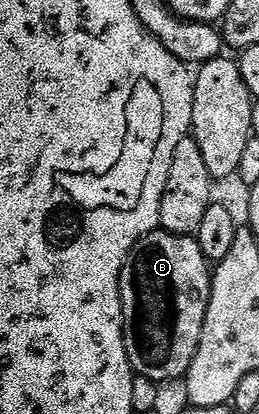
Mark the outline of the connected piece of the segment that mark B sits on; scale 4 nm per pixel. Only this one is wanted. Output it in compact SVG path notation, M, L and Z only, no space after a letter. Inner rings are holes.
M157 230L143 236L130 250L120 275L120 301L124 315L124 345L132 371L157 382L187 377L202 338L206 310L212 293L210 261L204 257L195 235L179 236Z

